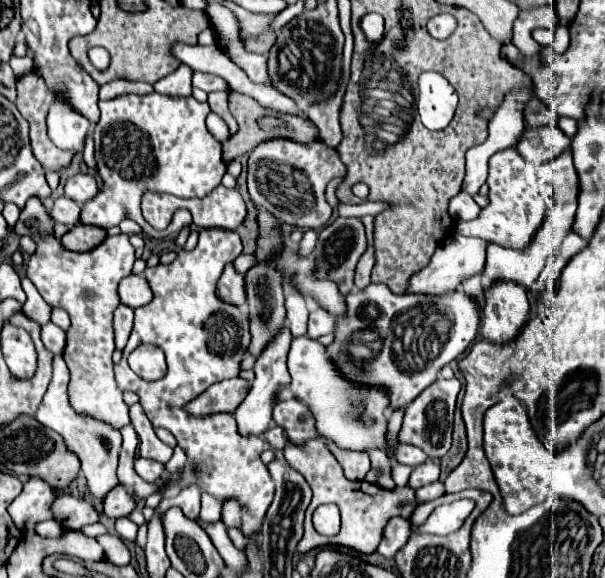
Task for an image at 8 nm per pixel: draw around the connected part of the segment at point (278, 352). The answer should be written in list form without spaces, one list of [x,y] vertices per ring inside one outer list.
[[[282,326],[278,330],[278,334],[266,344],[260,358],[256,360],[256,366],[254,366],[256,378],[252,382],[252,388],[250,388],[248,396],[244,398],[244,402],[236,408],[236,422],[238,422],[238,430],[242,434],[262,434],[264,430],[270,428],[272,408],[276,404],[276,398],[278,398],[280,390],[290,384],[290,374],[288,374],[288,368],[286,368],[286,354],[290,350],[290,342],[292,342],[292,334],[286,326]]]

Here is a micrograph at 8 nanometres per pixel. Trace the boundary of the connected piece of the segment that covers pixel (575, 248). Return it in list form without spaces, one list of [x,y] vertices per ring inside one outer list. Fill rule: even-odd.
[[[566,150],[564,154],[560,154],[560,158],[540,166],[540,176],[544,178],[546,184],[550,184],[554,188],[556,204],[552,210],[548,210],[540,230],[534,234],[534,238],[530,240],[530,244],[524,250],[510,250],[510,248],[504,248],[498,244],[488,246],[486,266],[484,266],[484,276],[486,276],[488,284],[492,284],[496,280],[508,280],[508,282],[520,284],[532,292],[546,292],[548,280],[558,280],[564,266],[568,264],[568,260],[574,254],[578,254],[580,250],[584,250],[584,246],[588,244],[582,236],[578,236],[572,230],[576,204],[578,204],[578,174],[572,164],[572,152]]]

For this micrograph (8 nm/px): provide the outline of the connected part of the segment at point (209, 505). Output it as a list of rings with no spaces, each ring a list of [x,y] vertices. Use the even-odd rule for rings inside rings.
[[[202,494],[202,510],[200,510],[200,520],[204,524],[214,524],[222,522],[222,506],[210,494]]]

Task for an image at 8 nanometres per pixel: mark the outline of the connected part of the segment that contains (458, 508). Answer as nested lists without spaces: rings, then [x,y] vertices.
[[[461,499],[444,506],[438,506],[438,512],[432,512],[430,518],[420,526],[410,524],[412,532],[428,534],[450,534],[456,532],[474,509],[475,503],[470,499]]]

